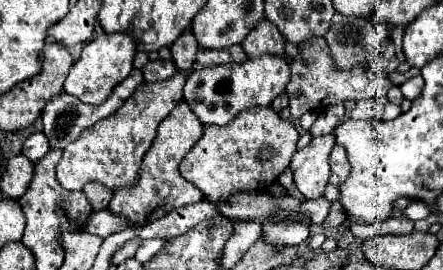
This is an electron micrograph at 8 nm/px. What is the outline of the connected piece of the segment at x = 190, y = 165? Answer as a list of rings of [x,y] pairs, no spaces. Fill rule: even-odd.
[[[272,107],[250,109],[240,113],[234,121],[230,121],[230,125],[204,127],[202,139],[182,159],[180,173],[186,181],[192,181],[204,193],[206,201],[226,201],[234,193],[264,191],[268,185],[272,185],[290,165],[296,143],[296,127],[290,121],[282,121],[280,115],[272,111]],[[264,147],[270,147],[272,155],[266,161],[260,161],[260,151]]]

